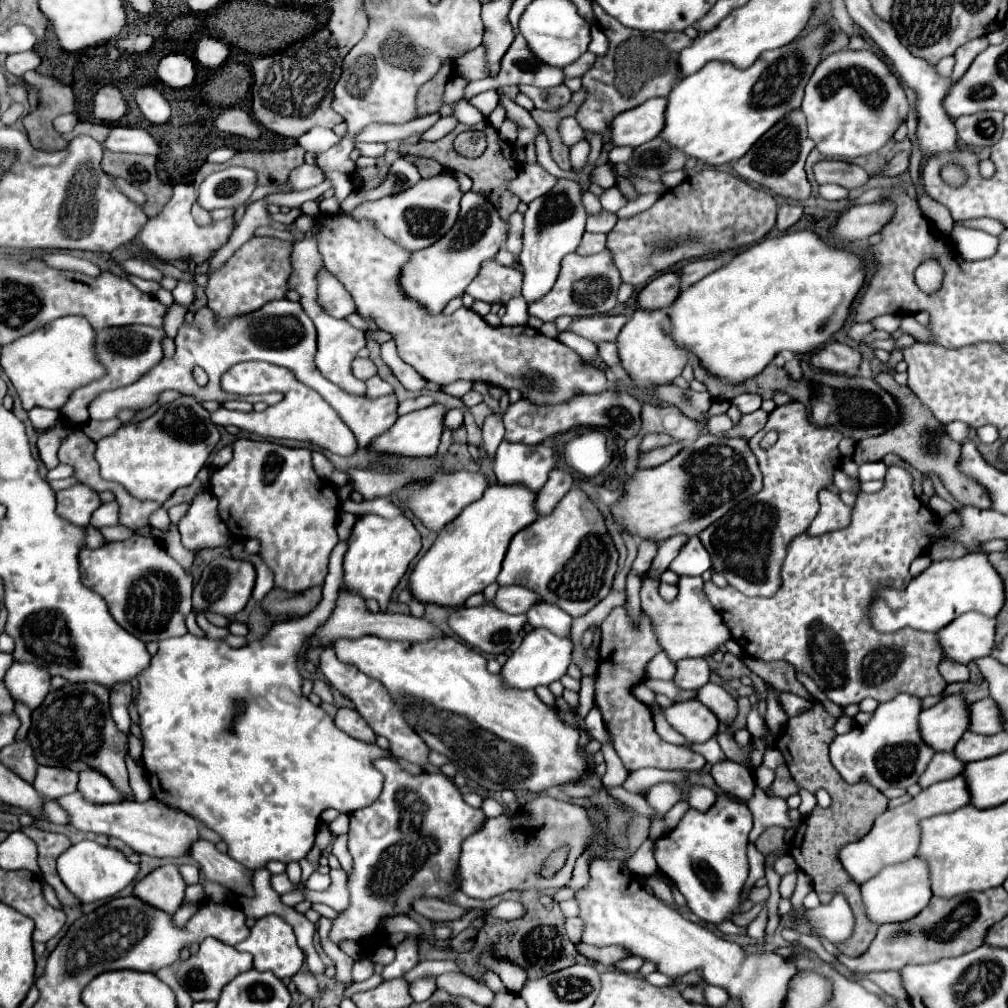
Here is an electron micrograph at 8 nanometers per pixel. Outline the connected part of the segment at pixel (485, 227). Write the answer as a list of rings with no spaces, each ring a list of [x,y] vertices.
[[[467,192],[461,200],[461,212],[455,226],[435,244],[415,250],[411,254],[411,260],[401,268],[401,292],[431,314],[443,312],[449,300],[463,296],[465,288],[477,276],[481,262],[497,254],[501,242],[505,240],[505,234],[507,222],[499,218],[497,208],[481,194]]]

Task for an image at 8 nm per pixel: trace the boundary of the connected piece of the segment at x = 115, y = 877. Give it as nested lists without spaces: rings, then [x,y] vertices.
[[[83,840],[67,848],[57,858],[57,872],[61,876],[61,882],[67,886],[67,890],[85,904],[85,902],[95,902],[101,898],[109,898],[117,894],[119,890],[123,890],[137,876],[139,864],[129,862],[119,850],[101,846],[93,840]]]

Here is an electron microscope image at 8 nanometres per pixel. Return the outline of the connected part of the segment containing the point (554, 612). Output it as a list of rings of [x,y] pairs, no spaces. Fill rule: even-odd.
[[[539,602],[527,612],[529,624],[533,628],[547,628],[549,632],[555,632],[557,636],[571,638],[571,616],[563,612],[557,606],[551,606],[549,602]]]

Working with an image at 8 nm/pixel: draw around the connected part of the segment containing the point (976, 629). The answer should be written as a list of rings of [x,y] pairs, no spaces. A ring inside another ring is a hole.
[[[967,612],[947,624],[947,628],[941,628],[937,632],[937,640],[943,658],[969,664],[971,660],[989,656],[995,644],[995,618]]]

